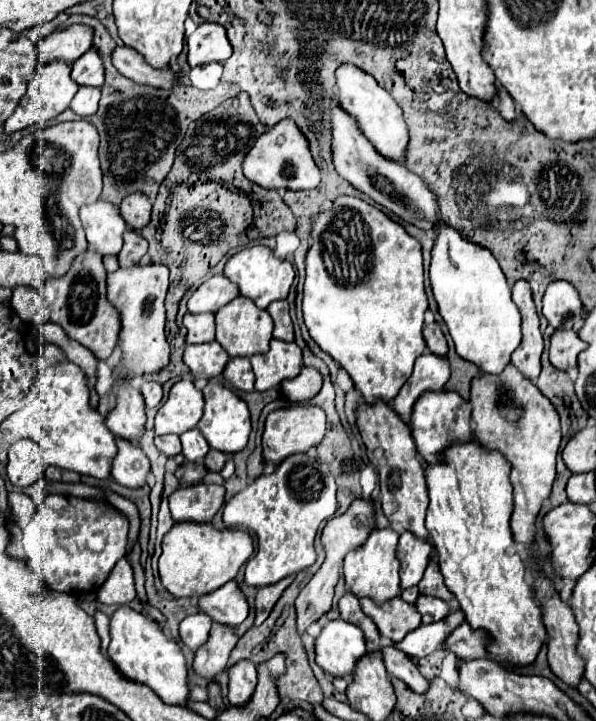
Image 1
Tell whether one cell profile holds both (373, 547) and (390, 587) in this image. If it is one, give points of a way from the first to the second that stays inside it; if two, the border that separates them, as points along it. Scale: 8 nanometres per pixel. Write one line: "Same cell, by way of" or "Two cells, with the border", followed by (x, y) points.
Same cell, by way of (381, 566)

